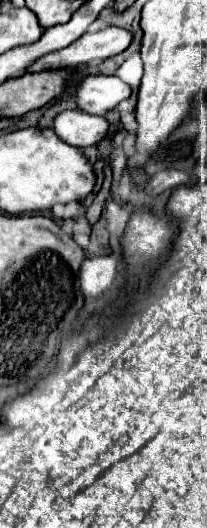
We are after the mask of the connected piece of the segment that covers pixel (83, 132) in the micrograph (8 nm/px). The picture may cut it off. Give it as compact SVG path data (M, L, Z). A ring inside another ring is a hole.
M64 110L52 124L56 136L70 146L86 148L98 144L108 134L108 122L102 116L92 116L80 110Z

